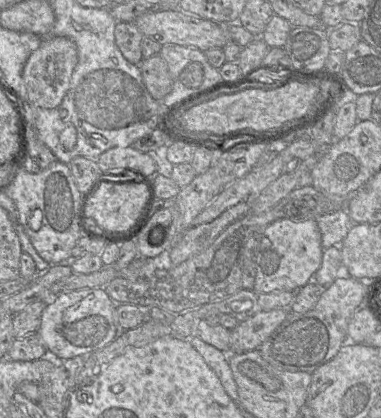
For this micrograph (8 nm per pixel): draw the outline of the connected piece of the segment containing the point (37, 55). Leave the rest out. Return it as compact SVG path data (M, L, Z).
M63 36L45 37L40 46L30 54L22 72L30 107L53 109L60 105L69 89L77 63L77 47L71 39Z

